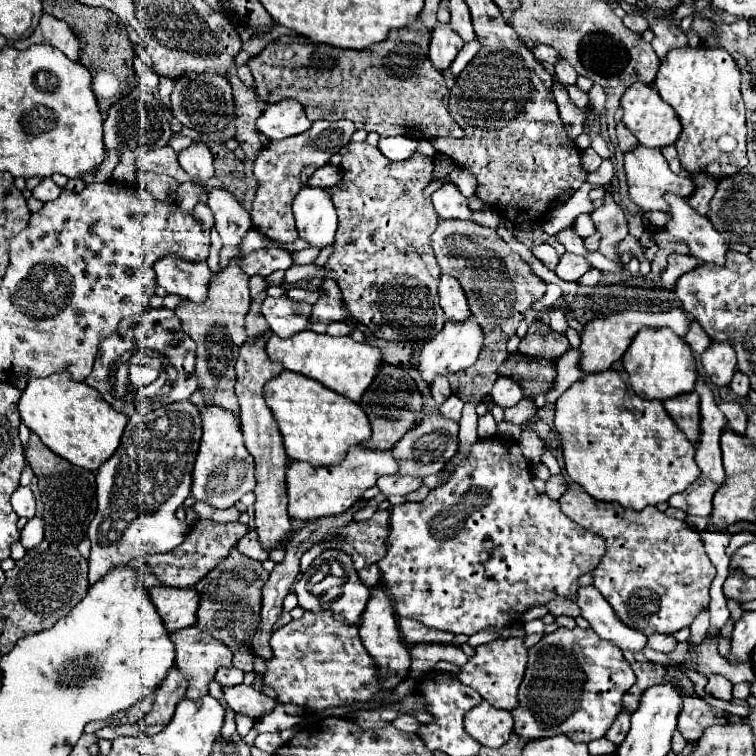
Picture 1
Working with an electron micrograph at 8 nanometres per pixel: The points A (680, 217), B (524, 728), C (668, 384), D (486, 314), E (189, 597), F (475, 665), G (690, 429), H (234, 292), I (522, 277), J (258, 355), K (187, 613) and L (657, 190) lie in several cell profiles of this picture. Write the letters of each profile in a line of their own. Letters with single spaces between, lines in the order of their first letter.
A
B
C
D I
E K
F
G
H
J
L

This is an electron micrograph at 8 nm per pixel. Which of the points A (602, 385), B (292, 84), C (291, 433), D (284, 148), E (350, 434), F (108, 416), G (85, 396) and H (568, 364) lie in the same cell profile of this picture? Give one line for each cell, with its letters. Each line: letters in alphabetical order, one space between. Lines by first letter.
A
B
C E
D
F G
H

